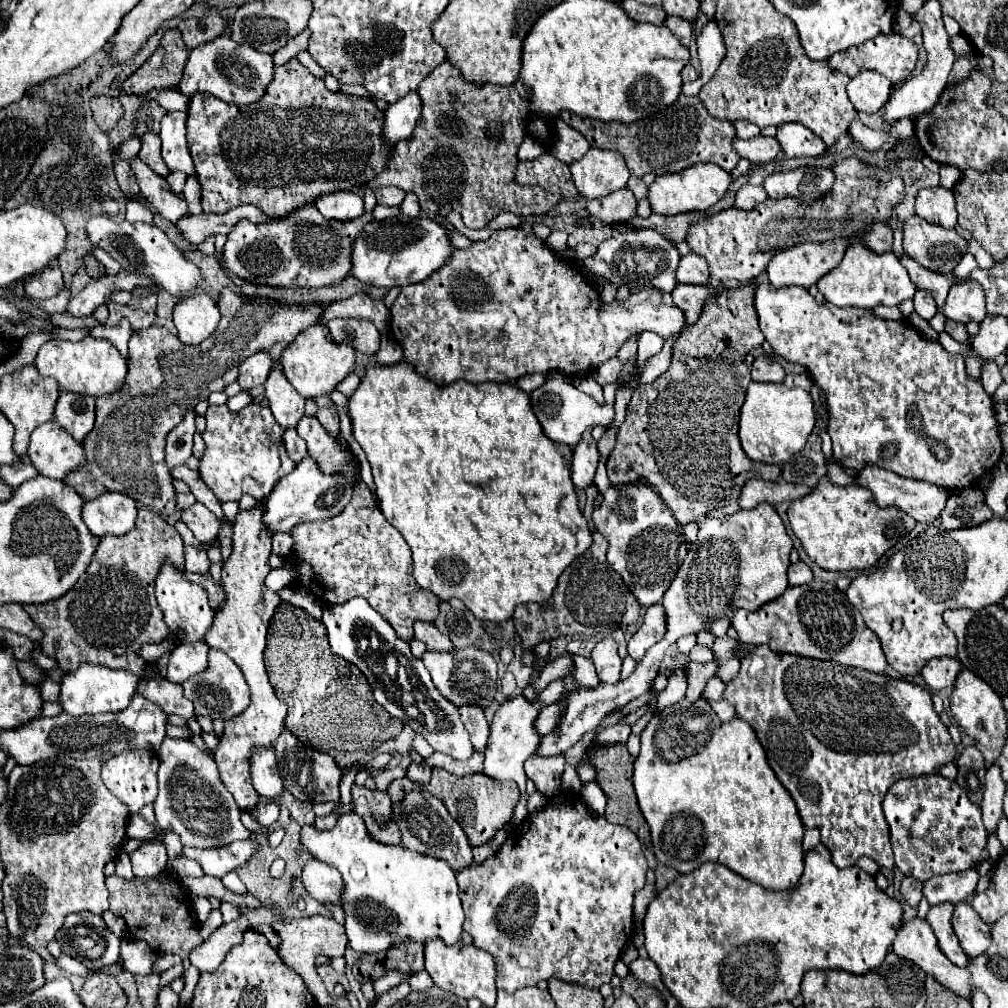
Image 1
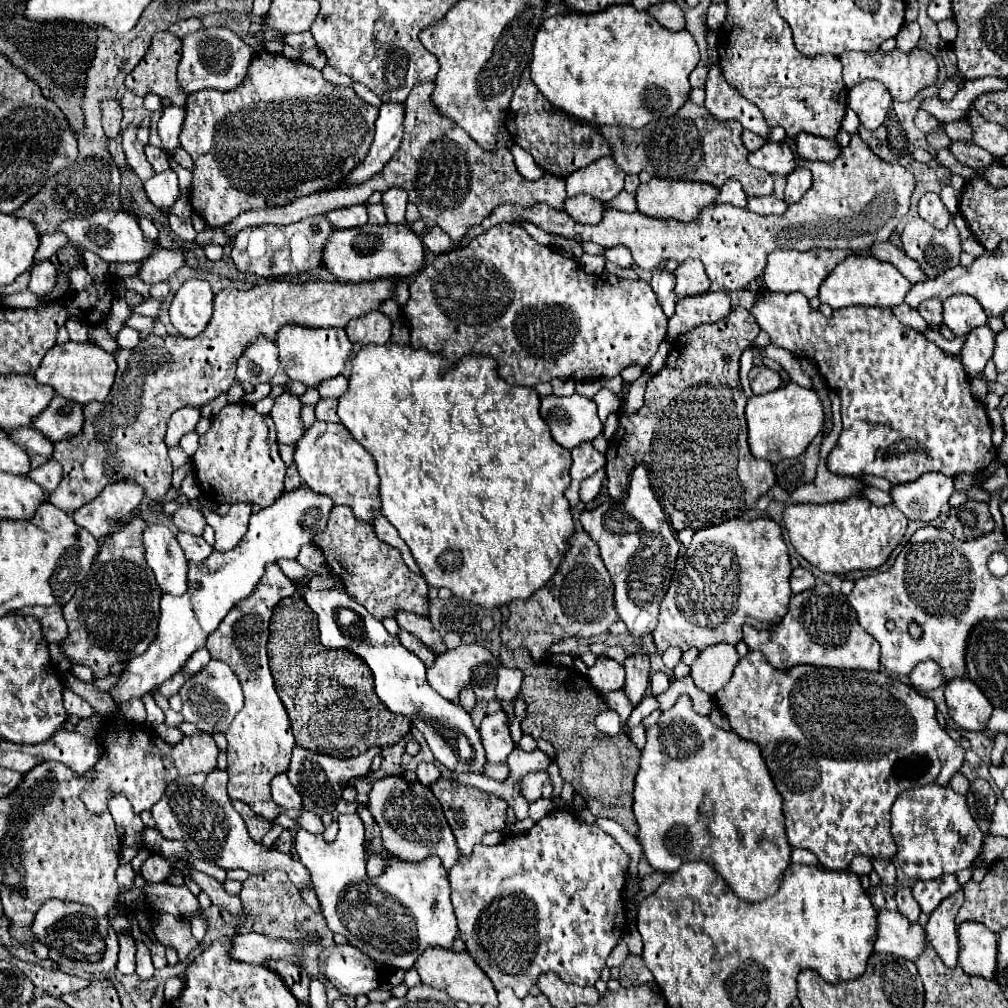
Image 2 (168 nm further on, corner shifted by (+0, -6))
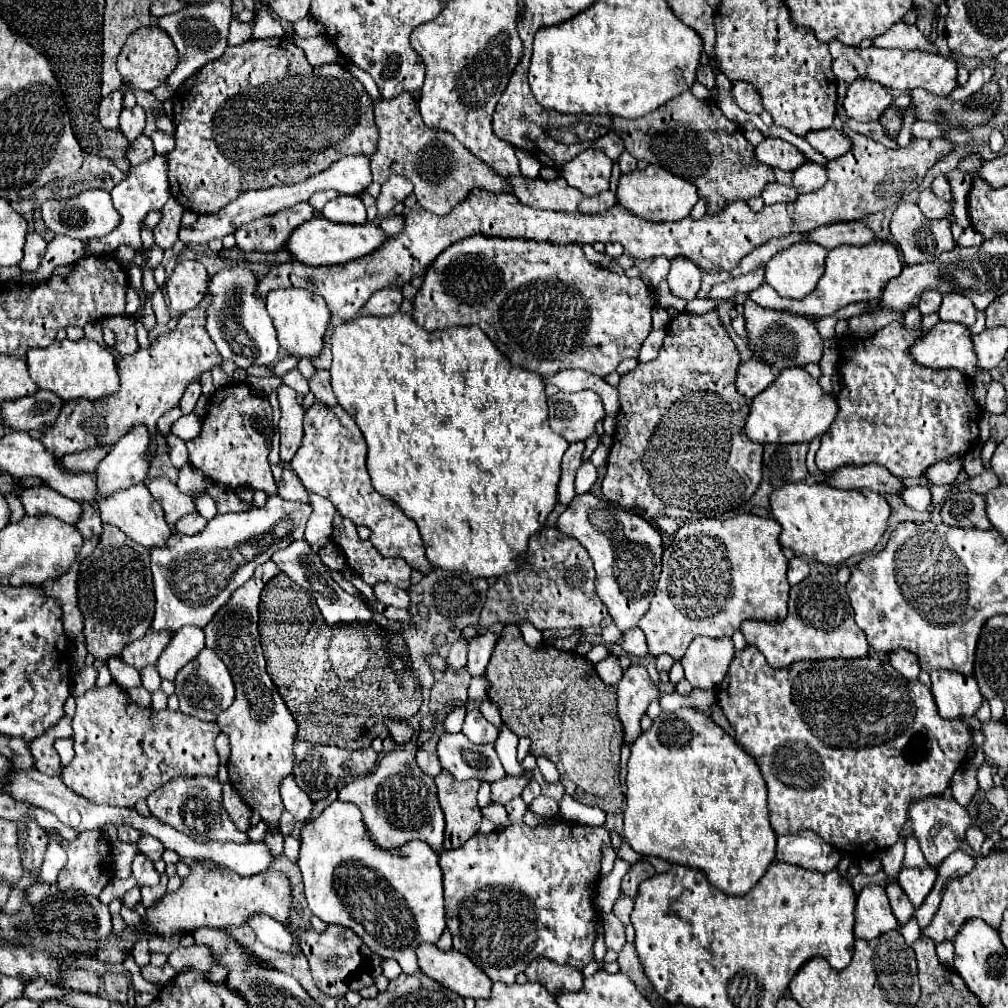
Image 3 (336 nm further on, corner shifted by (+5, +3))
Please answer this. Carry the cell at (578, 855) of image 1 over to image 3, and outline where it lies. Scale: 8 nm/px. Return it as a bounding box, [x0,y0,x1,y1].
[440,818,610,984]

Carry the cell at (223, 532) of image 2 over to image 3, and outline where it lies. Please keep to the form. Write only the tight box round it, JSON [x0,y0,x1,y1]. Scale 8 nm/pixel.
[178,464,206,494]

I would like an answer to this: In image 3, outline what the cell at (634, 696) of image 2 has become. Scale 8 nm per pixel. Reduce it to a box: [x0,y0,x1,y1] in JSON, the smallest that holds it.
[618,664,658,742]

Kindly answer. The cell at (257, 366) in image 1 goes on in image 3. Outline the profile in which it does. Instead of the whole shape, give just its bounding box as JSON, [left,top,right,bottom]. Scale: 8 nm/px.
[208,266,278,368]

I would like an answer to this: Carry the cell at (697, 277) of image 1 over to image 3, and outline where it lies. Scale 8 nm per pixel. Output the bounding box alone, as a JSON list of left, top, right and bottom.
[668,258,702,300]

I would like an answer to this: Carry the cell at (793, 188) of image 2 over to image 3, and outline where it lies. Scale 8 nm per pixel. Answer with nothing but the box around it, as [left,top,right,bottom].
[792,162,826,194]

